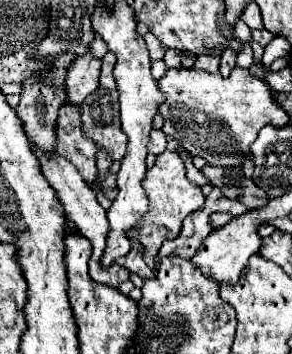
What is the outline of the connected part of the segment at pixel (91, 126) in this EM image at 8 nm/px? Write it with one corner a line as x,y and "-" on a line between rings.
98,88
82,104
82,130
98,148
106,148
112,160
122,160
126,150
126,134
120,128
118,92

